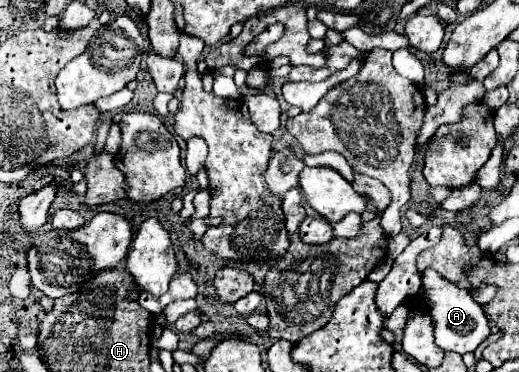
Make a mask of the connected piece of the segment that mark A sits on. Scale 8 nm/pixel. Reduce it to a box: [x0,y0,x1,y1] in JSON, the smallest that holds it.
[418,269,490,355]

